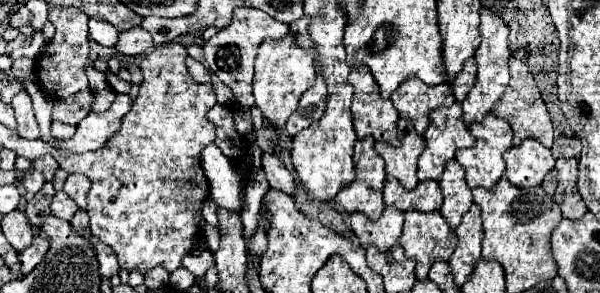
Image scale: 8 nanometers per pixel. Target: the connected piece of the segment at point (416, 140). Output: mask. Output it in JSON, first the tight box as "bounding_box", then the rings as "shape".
{"bounding_box":[375,118,425,190],"shape":[[[399,118],[399,140],[401,146],[389,146],[385,142],[377,142],[375,150],[385,160],[387,176],[397,178],[405,190],[413,190],[417,186],[417,160],[425,148],[425,140],[413,130],[411,122]]]}

